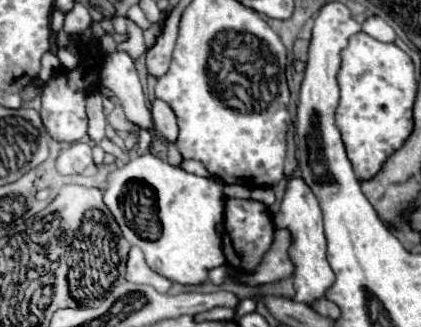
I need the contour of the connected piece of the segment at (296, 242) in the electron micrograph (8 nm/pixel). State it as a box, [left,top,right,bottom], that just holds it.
[273,177,335,303]

